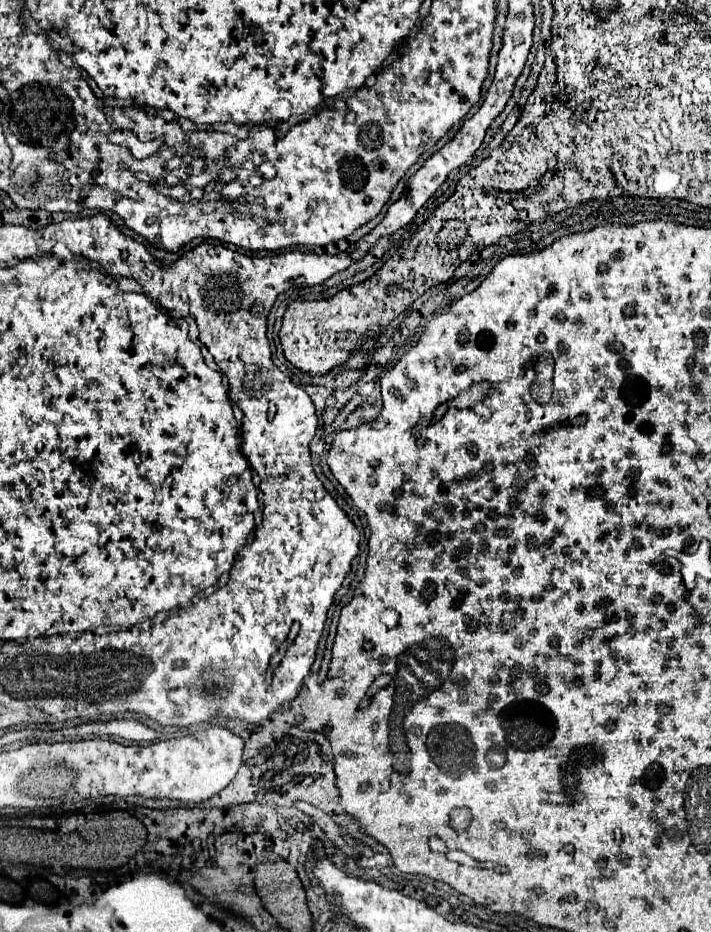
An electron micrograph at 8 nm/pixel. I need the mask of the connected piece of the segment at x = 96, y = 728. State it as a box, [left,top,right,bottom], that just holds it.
[64,718,156,742]

